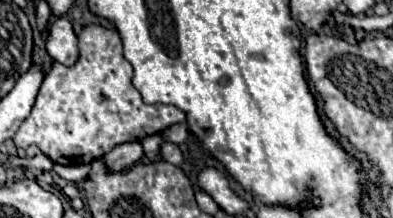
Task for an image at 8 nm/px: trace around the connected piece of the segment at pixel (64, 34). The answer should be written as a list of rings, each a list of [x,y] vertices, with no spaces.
[[[65,16],[55,18],[55,22],[49,26],[45,44],[47,44],[47,52],[51,54],[51,58],[55,58],[57,62],[65,66],[73,66],[79,60],[77,36],[71,28],[71,22]]]

